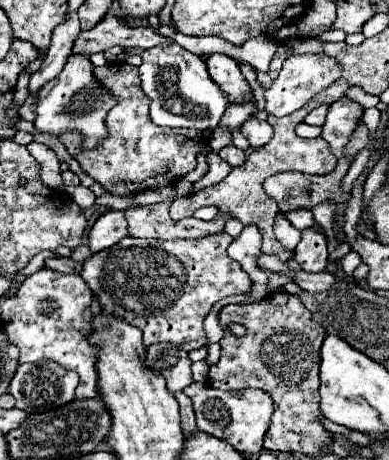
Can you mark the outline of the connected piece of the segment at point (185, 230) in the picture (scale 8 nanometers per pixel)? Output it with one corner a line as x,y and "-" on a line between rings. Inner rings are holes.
179,180
175,184
175,194
172,197
151,204
125,210
129,222
129,236
135,238
159,238
159,240
175,240
175,238
205,238
211,234
223,232
223,224
227,218
215,218
211,222
203,222
197,218
185,218
181,222
173,222
169,218
171,203
190,194
192,183

